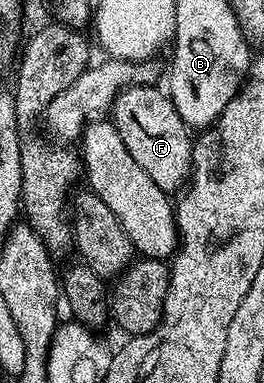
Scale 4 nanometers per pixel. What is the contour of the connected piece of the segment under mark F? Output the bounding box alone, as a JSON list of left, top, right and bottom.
[111,85,193,193]

